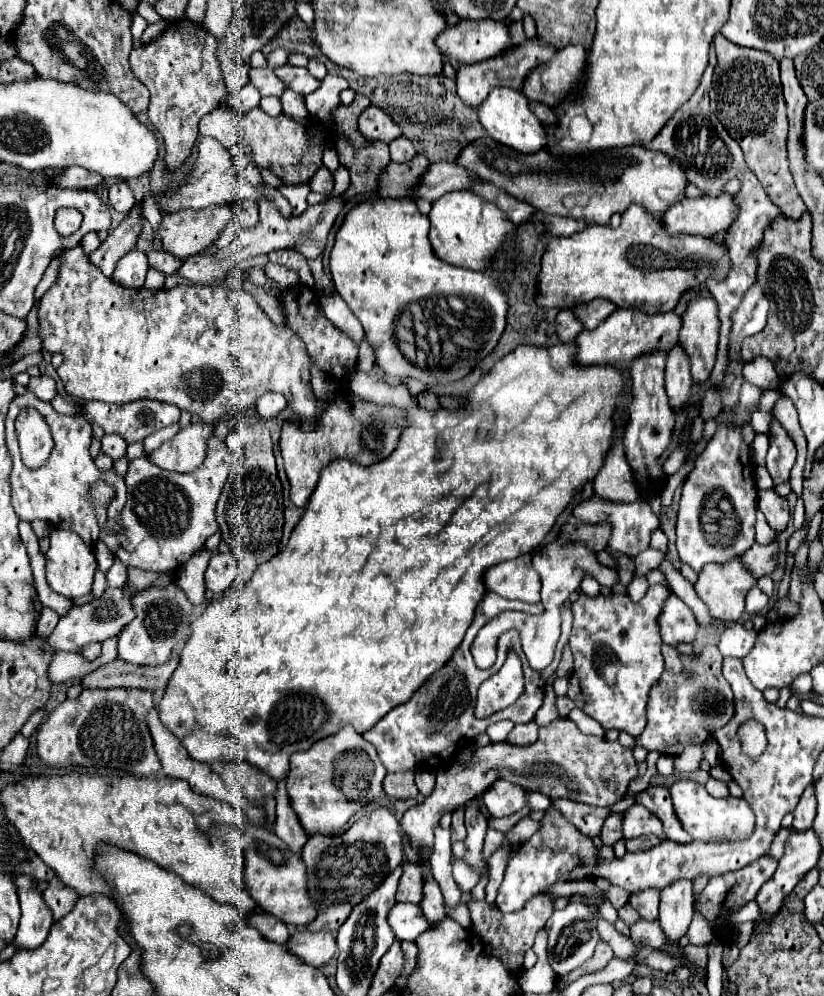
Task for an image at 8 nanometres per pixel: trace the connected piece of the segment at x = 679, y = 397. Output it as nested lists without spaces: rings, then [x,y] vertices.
[[[680,343],[668,351],[668,361],[666,361],[666,393],[670,399],[672,409],[686,407],[690,399],[690,389],[692,389],[692,375],[690,375],[690,363],[688,363],[688,353],[680,349]]]

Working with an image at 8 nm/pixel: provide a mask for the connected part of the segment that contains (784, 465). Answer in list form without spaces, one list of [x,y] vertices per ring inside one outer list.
[[[772,411],[770,421],[770,449],[766,455],[766,469],[774,479],[774,485],[786,481],[790,477],[790,471],[796,461],[796,445],[792,437],[786,433],[786,429],[780,425]]]

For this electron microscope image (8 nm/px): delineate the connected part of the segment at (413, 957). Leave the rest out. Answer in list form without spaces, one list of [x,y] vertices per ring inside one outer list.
[[[402,941],[402,951],[406,959],[402,976],[409,976],[415,969],[417,963],[418,947],[414,941]]]

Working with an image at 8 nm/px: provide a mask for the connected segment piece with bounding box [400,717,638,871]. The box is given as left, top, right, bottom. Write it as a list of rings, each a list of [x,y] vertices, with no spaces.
[[[568,717],[552,721],[548,727],[540,729],[536,743],[528,747],[512,747],[508,743],[490,743],[474,751],[468,763],[448,763],[436,773],[436,787],[430,797],[410,807],[400,827],[410,839],[412,847],[418,851],[418,863],[424,871],[430,871],[430,855],[434,847],[434,829],[444,813],[450,813],[458,805],[466,805],[470,799],[482,795],[492,781],[504,777],[512,783],[522,785],[526,791],[540,791],[548,797],[572,799],[586,805],[608,807],[624,797],[628,783],[638,775],[638,765],[632,757],[632,749],[622,747],[618,741],[608,741],[604,737],[592,737],[580,733],[576,723]]]

